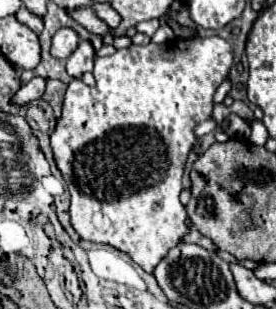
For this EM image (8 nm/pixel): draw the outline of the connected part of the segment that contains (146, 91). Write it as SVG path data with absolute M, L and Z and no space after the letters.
M193 36L193 38L187 38L187 40L175 38L175 40L163 42L163 44L153 44L153 42L149 42L147 46L131 44L129 48L121 48L121 50L117 50L111 56L99 56L94 61L92 71L93 76L95 76L95 86L87 86L79 78L71 80L71 84L67 88L67 94L65 94L65 102L63 102L63 114L57 120L57 126L55 126L53 134L51 134L51 148L53 148L53 154L55 154L55 162L57 162L63 178L65 178L65 182L69 186L69 192L71 192L71 208L69 208L71 226L75 228L75 232L83 240L97 242L97 244L109 244L109 246L129 254L131 260L137 266L141 266L147 274L153 274L153 270L161 262L161 258L165 258L167 252L173 246L181 244L181 238L191 232L191 226L187 224L189 216L185 212L185 206L179 202L179 194L183 190L181 178L183 178L183 172L185 172L187 156L189 156L193 144L197 142L197 136L195 136L193 130L195 130L195 126L199 122L211 118L213 104L215 104L213 102L213 94L219 88L219 84L229 78L231 64L233 64L233 48L231 48L231 44L227 40L223 40L219 36L207 36L207 38Z

